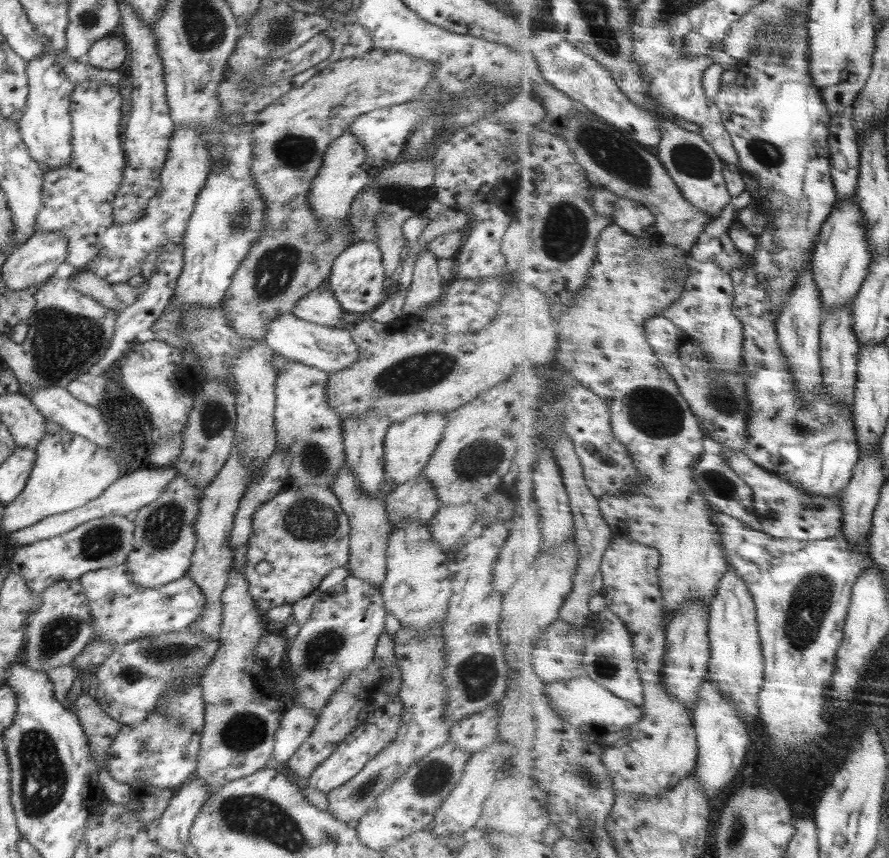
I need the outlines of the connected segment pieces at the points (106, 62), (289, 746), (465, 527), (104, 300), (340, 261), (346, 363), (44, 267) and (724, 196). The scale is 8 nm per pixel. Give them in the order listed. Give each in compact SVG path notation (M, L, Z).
M111 35L94 42L85 61L99 69L116 71L122 70L124 58L126 58L124 41Z
M289 705L283 712L275 732L273 765L282 766L287 763L312 732L318 714L318 711L304 709L300 705Z
M457 504L441 506L429 520L432 531L440 550L447 552L472 528L477 520L474 504Z
M90 269L78 271L69 282L74 287L74 290L97 300L104 308L113 308L119 312L124 307L117 299L116 294L114 294L114 290L110 288L110 284L106 283L106 280L99 278Z
M356 241L346 247L334 260L328 288L346 313L374 310L388 295L382 253L375 242Z
M288 312L271 319L264 340L276 354L302 364L319 368L329 374L339 373L350 368L359 357L358 345L352 340L347 328L332 328L302 320Z
M38 232L30 236L24 244L8 253L1 266L3 287L10 291L22 291L54 276L56 268L66 262L68 247L67 239L61 232Z
M656 114L665 129L665 137L659 146L658 154L664 167L674 178L686 200L698 207L700 211L718 215L732 202L732 194L728 192L728 184L726 184L726 176L724 176L726 162L716 153L714 146L710 145L707 137L702 133L681 128L678 124L668 120L666 114Z

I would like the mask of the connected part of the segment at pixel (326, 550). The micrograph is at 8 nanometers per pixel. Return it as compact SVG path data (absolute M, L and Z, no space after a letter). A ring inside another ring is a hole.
M330 485L288 488L261 504L252 520L252 534L245 552L245 579L261 613L308 596L321 587L321 580L333 568L344 567L348 562L351 526ZM262 560L272 566L268 574L259 574L254 569Z

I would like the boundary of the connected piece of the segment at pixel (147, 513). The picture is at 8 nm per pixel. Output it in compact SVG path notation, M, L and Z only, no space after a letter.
M176 475L167 484L166 490L153 503L147 504L133 514L134 544L132 552L128 553L124 564L131 572L135 585L143 589L154 588L186 576L197 543L195 522L199 513L200 499L197 488L193 487L183 476Z

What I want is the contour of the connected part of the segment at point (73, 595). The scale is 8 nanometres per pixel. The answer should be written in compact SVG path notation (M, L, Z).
M60 580L39 596L39 609L29 616L21 661L37 673L71 667L76 656L95 639L87 594L79 580Z

